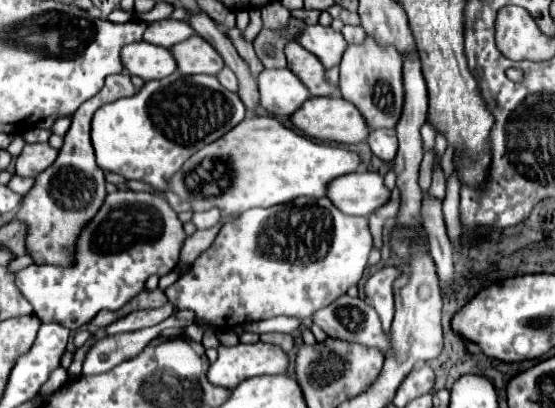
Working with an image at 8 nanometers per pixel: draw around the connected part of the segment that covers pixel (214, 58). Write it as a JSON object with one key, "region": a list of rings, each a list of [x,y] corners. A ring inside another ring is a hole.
{"region":[[[197,33],[177,45],[171,47],[171,53],[177,61],[177,69],[183,75],[195,75],[195,73],[205,73],[205,75],[217,75],[225,63],[217,51],[203,41]]]}

